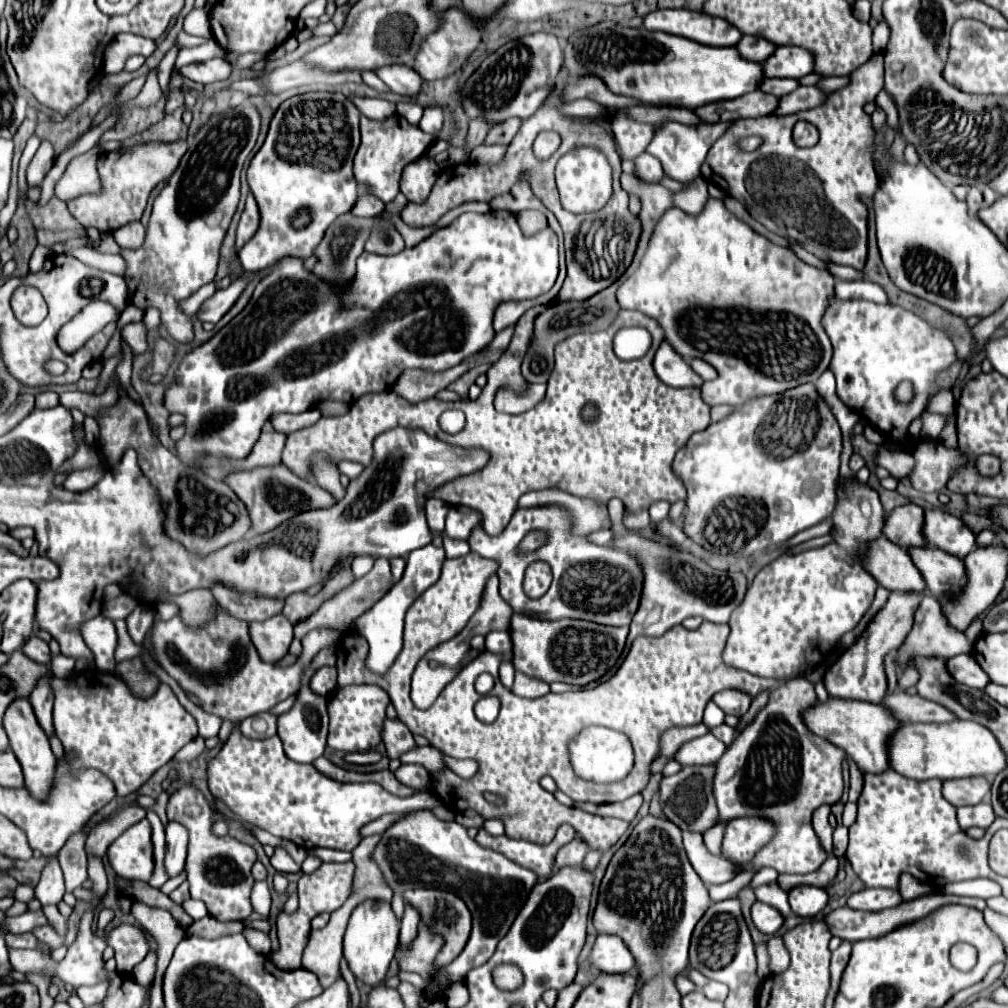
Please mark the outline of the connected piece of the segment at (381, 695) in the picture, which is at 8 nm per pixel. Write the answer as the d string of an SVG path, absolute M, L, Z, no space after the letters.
M379 686L335 688L327 696L327 710L331 718L327 744L335 750L345 750L345 752L363 752L375 748L381 742L381 724L385 720L387 704L389 704L389 696Z

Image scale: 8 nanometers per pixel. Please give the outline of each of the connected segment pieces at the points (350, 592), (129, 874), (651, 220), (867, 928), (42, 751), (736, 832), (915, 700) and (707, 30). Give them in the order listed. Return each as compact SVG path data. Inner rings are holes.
M375 560L373 568L359 580L355 580L349 588L341 590L337 596L327 600L317 612L313 612L309 618L295 624L295 638L303 638L313 628L337 628L337 626L351 626L355 618L359 618L371 604L375 604L385 592L389 590L389 560Z
M147 818L133 824L107 848L107 858L117 876L149 882L153 874L151 824Z
M621 174L621 186L625 192L635 194L641 200L641 230L651 230L659 216L671 206L671 192L659 184L647 184L631 174Z
M929 894L929 896L923 896L923 898L917 898L917 900L911 900L911 902L901 902L899 908L893 908L893 910L883 910L883 912L855 912L851 908L837 908L833 910L825 922L829 924L831 932L843 940L849 940L849 942L855 942L855 940L875 940L875 938L883 938L885 934L893 932L895 928L901 928L905 924L911 924L911 922L917 922L925 916L929 916L931 912L935 912L937 908L941 906L947 906L947 904L963 904L963 906L971 906L971 908L977 908L977 910L983 911L987 908L985 900L981 898L961 898L961 896L949 896L949 894Z
M17 700L15 704L11 704L11 708L7 708L5 712L5 732L9 736L9 746L13 750L13 754L19 758L23 774L25 774L25 788L31 792L33 798L37 800L47 800L53 788L53 778L55 778L55 756L51 752L49 740L43 732L43 728L39 728L39 722L35 720L35 714L31 712L31 704L29 700Z
M735 818L725 828L721 856L733 864L743 864L743 860L751 860L751 856L755 856L755 852L767 844L773 834L775 828L771 828L767 820Z
M897 692L897 694L885 696L883 702L887 704L887 708L895 708L895 716L899 716L899 720L903 720L903 722L941 724L941 722L955 722L957 720L957 716L951 710L947 710L945 706L941 706L933 700L921 698L919 694L909 696L907 692Z
M655 10L643 18L643 28L683 36L707 46L737 46L741 30L723 18L691 10Z

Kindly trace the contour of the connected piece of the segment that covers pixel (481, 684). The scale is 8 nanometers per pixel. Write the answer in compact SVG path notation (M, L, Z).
M487 673L482 674L475 682L475 689L481 695L487 695L494 686L494 678Z

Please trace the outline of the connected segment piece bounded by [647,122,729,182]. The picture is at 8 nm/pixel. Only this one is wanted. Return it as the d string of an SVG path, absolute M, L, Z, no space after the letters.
M667 122L657 134L647 152L655 156L669 178L677 182L689 182L695 180L701 174L701 164L709 152L709 148L715 144L715 140L727 130L729 124L699 124L699 126L685 126L679 122Z

